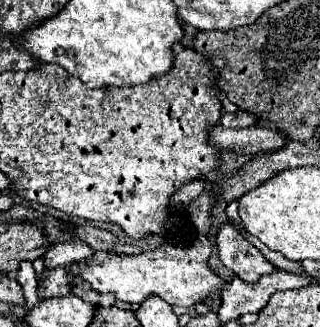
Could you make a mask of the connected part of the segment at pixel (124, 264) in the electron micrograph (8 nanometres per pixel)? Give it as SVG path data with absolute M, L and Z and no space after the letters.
M198 234L196 242L188 248L178 248L172 244L162 244L154 250L142 250L140 254L122 254L106 258L98 264L76 262L68 266L72 276L80 276L84 282L92 286L92 290L100 294L114 294L116 300L128 304L142 304L150 294L160 296L170 306L194 306L208 298L218 288L224 288L226 282L218 278L208 266L206 260L210 256L210 240L204 234Z

